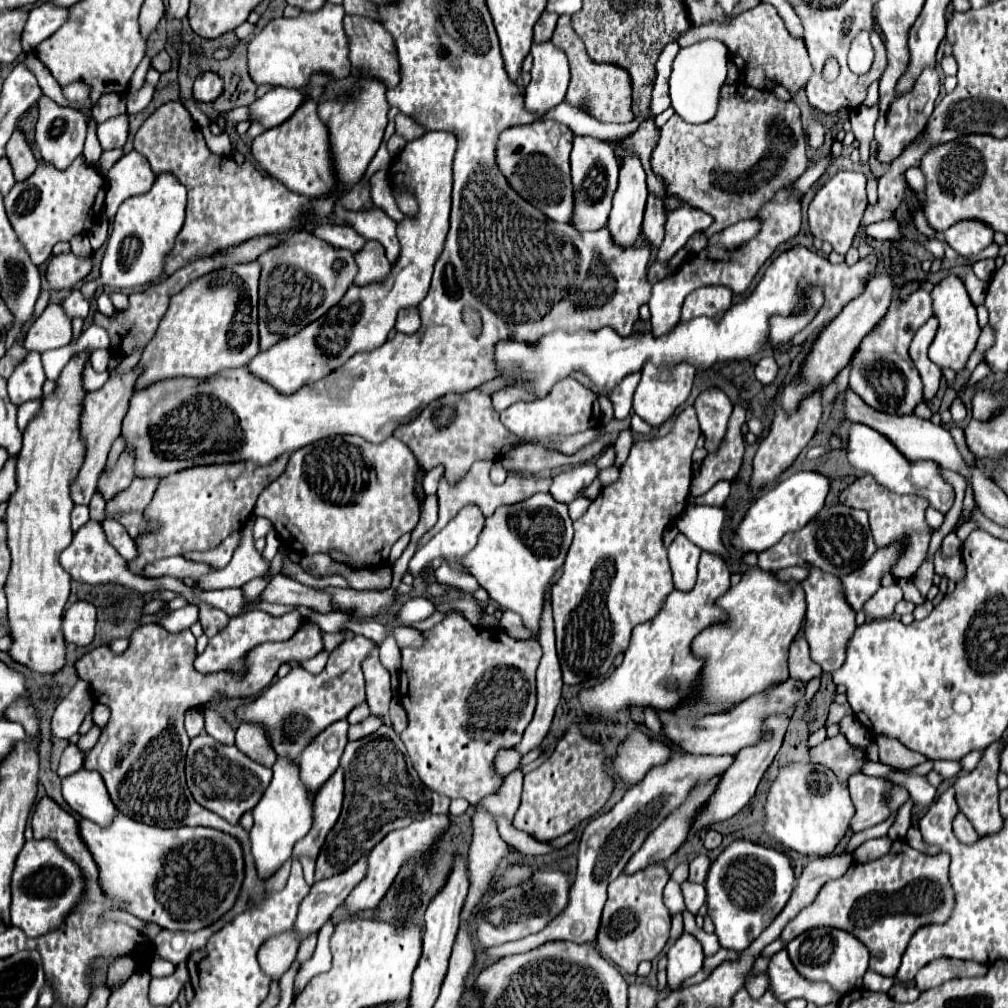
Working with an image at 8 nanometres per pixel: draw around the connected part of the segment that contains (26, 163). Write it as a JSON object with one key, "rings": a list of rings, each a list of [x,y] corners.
{"rings":[[[15,130],[11,140],[7,142],[7,160],[13,168],[17,182],[27,180],[27,176],[31,176],[31,172],[35,172],[37,168],[37,162],[31,154],[31,146],[19,130]]]}

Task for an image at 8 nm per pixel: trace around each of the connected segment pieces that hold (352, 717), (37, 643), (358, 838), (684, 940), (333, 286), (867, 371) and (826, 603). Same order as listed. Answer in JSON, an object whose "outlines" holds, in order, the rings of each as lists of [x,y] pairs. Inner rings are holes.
{"outlines":[[[[363,702],[363,704],[359,704],[359,708],[353,708],[353,710],[349,712],[347,722],[349,722],[349,724],[359,724],[359,722],[363,722],[367,716],[369,716],[369,706]]],[[[79,352],[79,354],[75,354],[69,362],[67,362],[67,366],[61,370],[61,374],[59,374],[59,378],[57,378],[57,388],[55,388],[55,392],[51,394],[51,396],[45,396],[43,400],[41,400],[41,408],[39,408],[39,412],[35,414],[35,418],[29,422],[29,426],[25,428],[25,432],[23,432],[23,448],[21,448],[21,452],[19,452],[19,460],[17,460],[17,490],[13,492],[13,496],[9,498],[9,508],[7,508],[7,514],[5,514],[5,518],[7,518],[7,528],[9,528],[9,550],[11,550],[11,572],[9,572],[9,578],[7,578],[7,582],[5,582],[5,596],[7,596],[7,608],[9,608],[9,636],[11,636],[11,646],[9,646],[9,656],[11,656],[11,660],[13,662],[17,662],[17,664],[21,664],[21,666],[27,666],[29,670],[33,670],[33,672],[39,672],[39,674],[53,674],[53,672],[59,672],[61,668],[63,668],[63,664],[65,664],[65,640],[63,640],[63,634],[61,634],[61,616],[63,616],[63,608],[65,608],[65,602],[67,602],[67,598],[69,598],[69,590],[71,590],[71,576],[61,568],[61,564],[59,564],[59,554],[71,544],[71,538],[73,538],[73,532],[71,532],[71,524],[69,524],[69,514],[71,514],[71,510],[73,510],[73,500],[71,500],[71,496],[69,496],[69,488],[71,488],[71,484],[75,482],[75,478],[77,478],[77,474],[79,474],[79,468],[81,468],[81,464],[83,464],[83,458],[85,458],[85,440],[83,440],[83,436],[81,436],[81,408],[83,408],[83,400],[85,400],[85,394],[87,394],[87,390],[83,388],[83,368],[85,368],[85,364],[89,362],[89,356],[91,356],[91,352]]],[[[381,726],[377,732],[361,740],[349,742],[341,756],[341,768],[345,770],[345,802],[337,824],[327,834],[327,840],[317,856],[317,880],[343,872],[365,852],[375,848],[375,844],[379,844],[379,840],[383,840],[389,832],[431,814],[447,814],[449,798],[431,792],[419,780],[405,744],[395,730],[387,726]]],[[[683,934],[669,950],[667,950],[667,986],[669,990],[679,990],[681,984],[697,974],[703,968],[703,948],[701,944]]],[[[297,232],[295,236],[287,238],[285,242],[281,242],[281,244],[277,244],[277,246],[269,248],[267,252],[263,252],[257,260],[259,260],[259,264],[263,266],[263,270],[261,270],[261,280],[259,280],[259,350],[261,350],[261,352],[267,350],[267,348],[271,348],[273,344],[277,344],[277,342],[283,340],[283,338],[291,338],[291,336],[295,336],[295,334],[301,332],[307,324],[311,324],[311,322],[315,322],[317,318],[321,318],[331,306],[335,306],[335,304],[343,298],[343,294],[345,294],[347,288],[353,284],[353,278],[355,278],[355,274],[357,274],[357,264],[355,264],[355,260],[353,260],[353,254],[351,254],[351,252],[333,248],[331,244],[327,244],[327,242],[319,240],[317,236],[307,234],[307,232]]],[[[895,288],[895,296],[893,302],[887,310],[887,314],[883,316],[881,324],[877,326],[877,330],[871,330],[859,350],[853,356],[853,370],[851,370],[851,380],[849,380],[849,388],[863,398],[863,402],[867,402],[871,408],[879,410],[879,412],[891,412],[891,414],[911,414],[913,408],[923,400],[921,398],[921,378],[917,368],[913,366],[907,350],[909,344],[913,340],[915,330],[927,322],[927,318],[933,316],[933,300],[925,290],[917,290],[913,292],[907,302],[901,302],[897,298],[899,288]]],[[[819,568],[809,570],[809,578],[801,582],[807,596],[807,616],[805,616],[805,638],[811,648],[811,658],[817,662],[823,672],[833,674],[843,666],[845,650],[851,640],[851,632],[855,632],[855,612],[843,598],[843,586],[837,576],[831,576]]]]}

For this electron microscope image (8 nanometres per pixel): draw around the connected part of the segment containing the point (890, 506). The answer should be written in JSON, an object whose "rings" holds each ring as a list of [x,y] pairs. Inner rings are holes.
{"rings":[[[865,474],[865,476],[857,478],[851,486],[847,486],[839,494],[839,502],[841,504],[849,504],[849,508],[867,510],[869,524],[871,524],[871,534],[873,534],[873,540],[875,540],[877,548],[889,546],[893,542],[903,542],[903,552],[901,552],[899,560],[893,564],[891,574],[897,580],[901,580],[901,578],[909,578],[911,580],[915,576],[915,572],[919,570],[919,566],[923,564],[923,560],[927,558],[929,540],[931,540],[931,534],[933,534],[933,530],[925,522],[925,510],[929,508],[927,500],[923,500],[921,496],[895,494],[889,488],[881,486],[875,480],[875,476],[867,476]]]}

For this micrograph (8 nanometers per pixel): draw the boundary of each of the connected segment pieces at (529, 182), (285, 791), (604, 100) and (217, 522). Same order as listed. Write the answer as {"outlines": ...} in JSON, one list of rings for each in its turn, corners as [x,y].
{"outlines":[[[[543,120],[527,126],[515,126],[505,130],[497,142],[497,164],[499,170],[507,176],[509,184],[521,194],[529,204],[539,208],[555,222],[571,224],[573,212],[573,184],[569,172],[569,152],[571,152],[573,132],[569,126]]],[[[277,760],[273,764],[273,780],[253,810],[253,818],[255,826],[249,832],[251,850],[259,876],[267,878],[279,868],[279,864],[291,858],[295,842],[309,832],[313,822],[313,800],[309,798],[305,784],[301,784],[299,764],[295,760]]],[[[559,16],[551,42],[555,46],[559,46],[569,58],[571,82],[569,82],[569,90],[567,90],[567,102],[571,102],[573,106],[579,108],[583,104],[583,100],[587,100],[589,114],[601,122],[631,122],[635,118],[635,112],[631,110],[631,78],[629,78],[627,70],[613,66],[613,64],[593,62],[587,56],[581,38],[571,28],[569,16]]],[[[283,454],[279,456],[279,460],[273,460],[271,464],[259,468],[247,462],[193,466],[161,478],[151,504],[145,508],[147,518],[159,522],[161,528],[151,536],[141,536],[139,540],[135,540],[139,546],[139,556],[129,564],[129,570],[133,574],[139,574],[143,566],[153,560],[193,550],[217,548],[231,532],[243,528],[253,512],[257,496],[285,472],[289,456],[291,454]]]]}

